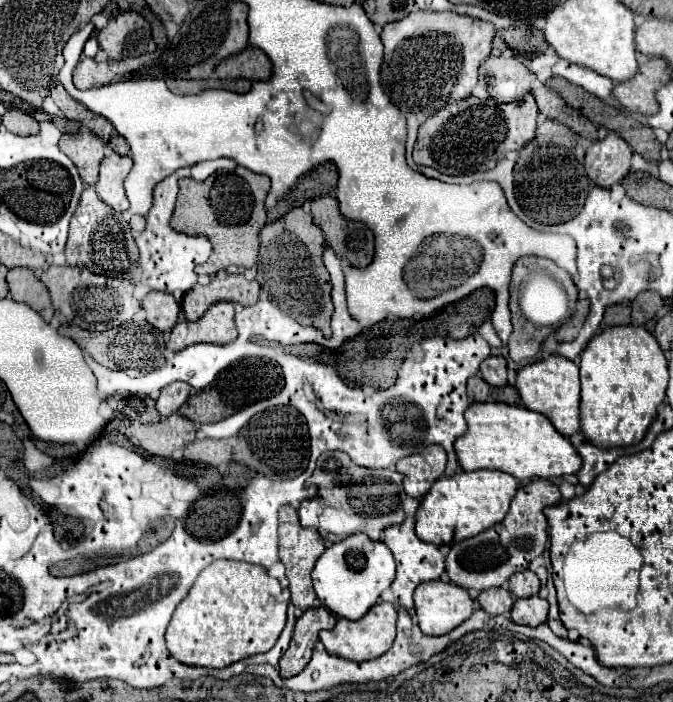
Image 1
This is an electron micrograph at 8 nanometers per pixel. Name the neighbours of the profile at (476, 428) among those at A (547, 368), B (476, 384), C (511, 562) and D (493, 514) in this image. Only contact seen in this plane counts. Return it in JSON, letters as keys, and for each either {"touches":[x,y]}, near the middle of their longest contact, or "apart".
{"A":{"touches":[547,419]},"B":{"touches":[480,401]},"C":{"touches":[545,478]},"D":{"touches":[491,469]}}

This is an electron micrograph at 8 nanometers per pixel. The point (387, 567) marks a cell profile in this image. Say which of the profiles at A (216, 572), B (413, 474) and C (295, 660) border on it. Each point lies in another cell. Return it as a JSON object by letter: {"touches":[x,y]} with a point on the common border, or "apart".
{"A":"apart","B":"apart","C":{"touches":[329,610]}}

